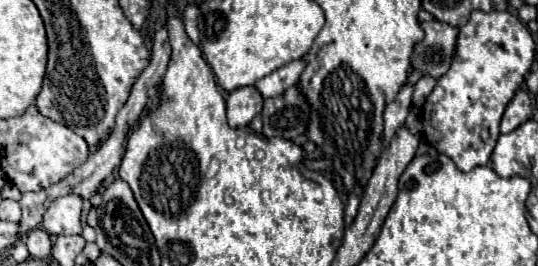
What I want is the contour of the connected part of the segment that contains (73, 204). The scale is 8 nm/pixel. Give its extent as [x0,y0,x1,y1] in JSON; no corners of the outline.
[42,194,82,236]

